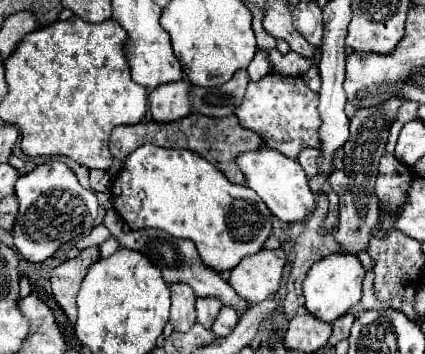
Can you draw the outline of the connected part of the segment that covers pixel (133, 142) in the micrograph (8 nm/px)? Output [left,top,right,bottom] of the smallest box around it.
[109,114,263,184]

